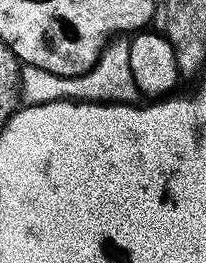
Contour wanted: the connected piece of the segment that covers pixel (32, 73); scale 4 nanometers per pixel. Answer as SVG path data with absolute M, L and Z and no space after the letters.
M119 36L110 39L100 60L96 60L96 64L88 68L88 72L76 76L56 76L44 68L23 65L20 70L21 101L32 106L49 102L119 102L125 106L137 103L140 95L136 88L136 79L132 76L132 67L130 67L128 57L129 47L129 37Z

